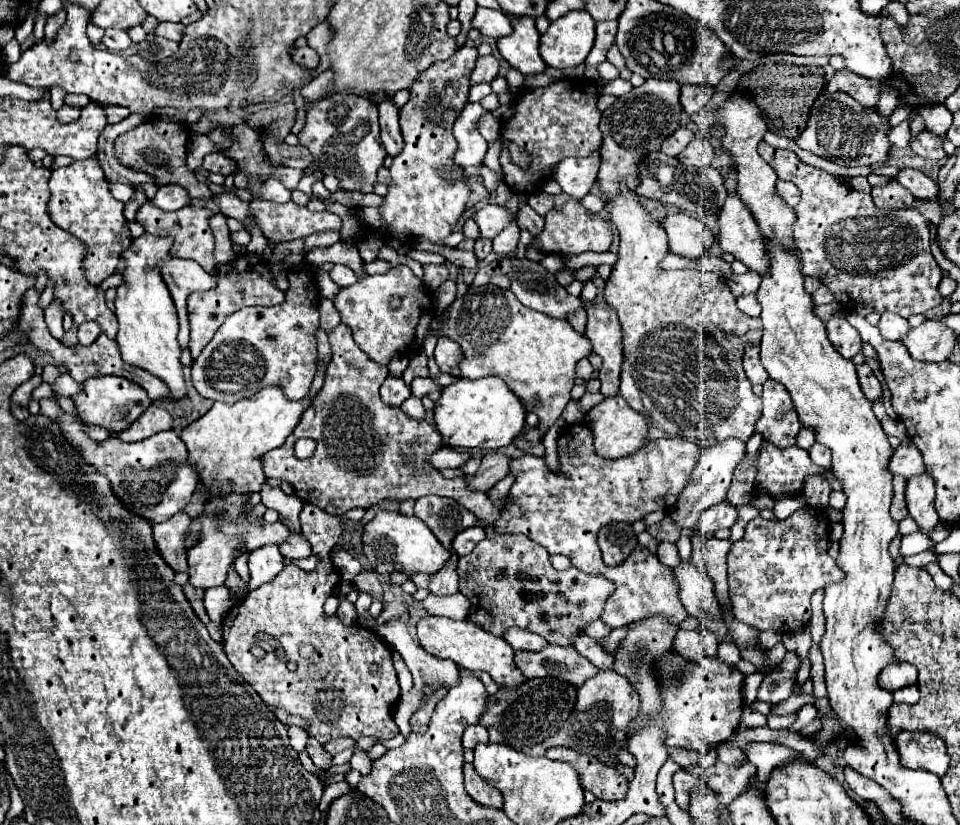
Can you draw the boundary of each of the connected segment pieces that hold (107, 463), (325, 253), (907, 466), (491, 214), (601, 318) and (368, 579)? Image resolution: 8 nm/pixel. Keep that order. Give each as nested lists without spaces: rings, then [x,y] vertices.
[[[55,398],[41,400],[39,404],[41,404],[41,414],[61,422],[63,432],[67,434],[67,440],[83,454],[83,458],[89,464],[93,464],[97,470],[107,474],[115,494],[119,494],[121,502],[125,502],[125,506],[129,506],[135,514],[143,518],[151,518],[151,522],[165,522],[189,504],[199,478],[195,468],[189,462],[189,452],[183,440],[173,430],[159,432],[135,444],[119,442],[119,438],[115,436],[111,436],[101,444],[95,444],[85,436],[83,426],[73,416],[65,414],[59,408]]]
[[[337,242],[329,248],[315,248],[313,252],[307,254],[307,262],[315,264],[315,266],[321,266],[325,262],[331,262],[331,264],[345,264],[349,266],[351,270],[355,270],[355,274],[365,276],[363,274],[363,260],[359,256],[359,250],[355,244],[347,244],[347,242]]]
[[[903,440],[901,446],[893,452],[893,456],[889,458],[887,470],[895,476],[903,476],[903,478],[911,478],[915,474],[921,474],[925,470],[923,466],[923,458],[919,454],[919,450],[915,450],[915,444],[911,440]]]
[[[483,206],[473,214],[479,232],[483,238],[495,238],[509,222],[515,220],[515,214],[509,212],[505,206]]]
[[[589,304],[587,306],[587,332],[585,336],[591,342],[595,354],[603,358],[599,370],[601,394],[605,398],[619,394],[619,372],[623,364],[621,352],[621,330],[615,310],[607,304]]]
[[[363,570],[363,572],[353,580],[353,584],[355,584],[361,592],[369,592],[369,594],[377,596],[377,594],[381,592],[381,584],[377,584],[377,578],[373,578],[373,576],[375,576],[375,572]]]

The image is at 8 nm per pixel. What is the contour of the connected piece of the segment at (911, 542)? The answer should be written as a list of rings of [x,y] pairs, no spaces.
[[[909,534],[903,536],[901,540],[901,556],[911,556],[911,554],[917,554],[917,552],[923,552],[931,546],[931,540],[927,534]]]

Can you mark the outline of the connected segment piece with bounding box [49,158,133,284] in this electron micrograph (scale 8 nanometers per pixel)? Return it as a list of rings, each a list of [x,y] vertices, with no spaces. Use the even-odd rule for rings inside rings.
[[[97,158],[75,160],[69,166],[55,168],[51,172],[49,188],[51,188],[51,200],[49,200],[51,220],[59,228],[71,232],[81,242],[85,242],[85,246],[87,246],[85,276],[91,284],[103,282],[107,276],[111,276],[115,272],[121,252],[125,252],[133,240],[127,220],[123,216],[125,204],[111,196]]]

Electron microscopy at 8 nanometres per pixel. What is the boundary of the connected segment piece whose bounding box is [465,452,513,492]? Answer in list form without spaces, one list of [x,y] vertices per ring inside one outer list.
[[[489,452],[487,456],[483,456],[483,462],[479,466],[479,474],[475,476],[465,476],[467,484],[471,488],[483,490],[487,492],[491,486],[495,486],[503,476],[509,474],[509,464],[511,464],[511,456],[503,454],[503,452]]]

